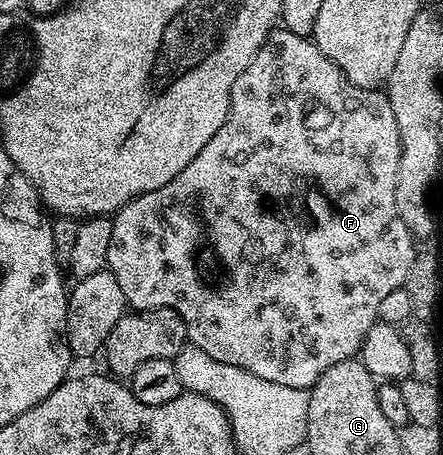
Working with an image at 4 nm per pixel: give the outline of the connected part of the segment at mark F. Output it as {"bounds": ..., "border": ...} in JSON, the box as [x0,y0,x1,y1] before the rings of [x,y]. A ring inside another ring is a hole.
{"bounds":[107,28,418,390],"border":[[[274,28],[267,36],[263,48],[259,48],[259,52],[255,52],[255,60],[251,60],[251,64],[247,64],[247,69],[235,80],[235,84],[229,93],[229,115],[225,117],[223,128],[219,128],[219,132],[215,132],[215,136],[211,136],[211,140],[207,140],[207,144],[203,144],[203,152],[199,152],[199,156],[195,156],[195,160],[191,160],[191,164],[187,164],[187,168],[183,168],[183,172],[179,172],[179,176],[175,176],[175,180],[163,184],[163,188],[159,188],[155,192],[147,192],[146,194],[140,194],[138,198],[132,198],[123,209],[112,215],[113,227],[111,228],[111,248],[107,248],[107,268],[115,276],[115,280],[119,280],[119,288],[123,288],[126,307],[132,308],[134,311],[158,310],[159,308],[174,310],[185,321],[186,339],[192,345],[203,348],[203,352],[207,352],[207,356],[211,356],[211,360],[223,364],[235,364],[255,376],[263,376],[263,380],[271,380],[271,384],[287,384],[287,388],[309,390],[317,383],[319,376],[323,376],[323,372],[327,372],[327,368],[332,368],[333,365],[339,364],[343,360],[357,358],[360,355],[361,345],[367,336],[367,332],[371,332],[371,328],[379,320],[377,313],[379,312],[379,304],[383,301],[383,296],[388,295],[395,289],[404,287],[408,280],[408,273],[411,270],[411,264],[417,254],[418,247],[413,246],[415,236],[407,228],[407,224],[403,224],[403,216],[399,216],[399,208],[395,204],[395,180],[399,176],[400,155],[399,124],[395,124],[395,112],[391,112],[388,97],[380,89],[368,90],[351,84],[351,80],[347,80],[347,76],[343,76],[339,67],[331,60],[327,60],[327,56],[323,56],[323,52],[319,52],[319,48],[313,42],[312,37],[295,36],[295,32],[290,30]],[[197,214],[201,217],[202,224],[205,225],[205,234],[209,237],[209,242],[213,245],[213,250],[217,253],[217,258],[221,261],[226,276],[229,277],[229,283],[222,290],[208,290],[201,283],[200,276],[197,275],[197,241],[201,238],[201,222],[197,219]]]}

